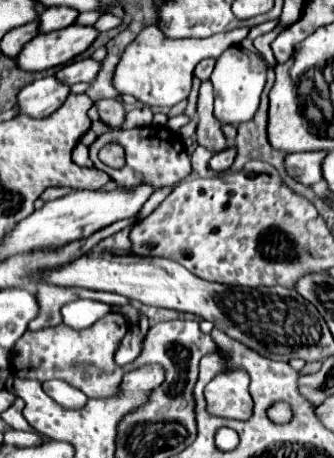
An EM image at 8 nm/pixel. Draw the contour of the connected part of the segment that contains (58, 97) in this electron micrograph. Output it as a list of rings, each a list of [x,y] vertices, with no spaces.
[[[44,77],[26,85],[18,93],[20,113],[30,117],[48,117],[54,113],[70,95],[70,85],[60,83],[56,77]]]

